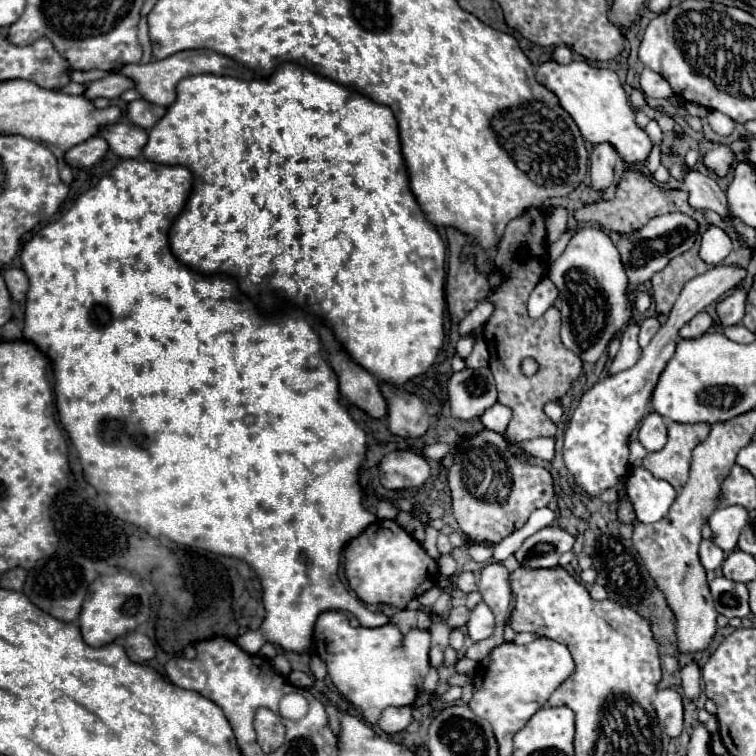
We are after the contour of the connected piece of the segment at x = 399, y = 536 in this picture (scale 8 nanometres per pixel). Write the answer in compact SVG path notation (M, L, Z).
M396 520L372 522L360 536L348 542L344 558L348 584L366 604L390 604L404 608L412 598L436 586L428 584L436 582L436 560L432 560Z

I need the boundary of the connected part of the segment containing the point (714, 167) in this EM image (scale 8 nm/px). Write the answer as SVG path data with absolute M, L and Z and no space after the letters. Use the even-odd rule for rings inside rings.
M718 144L702 156L702 164L716 176L726 176L730 168L736 164L736 154L728 144Z

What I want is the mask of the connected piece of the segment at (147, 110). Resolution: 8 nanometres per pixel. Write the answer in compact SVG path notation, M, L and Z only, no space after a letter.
M134 100L128 104L128 120L144 130L150 130L152 124L156 124L160 116L164 116L164 112L166 112L164 106L156 106L156 104L152 106L146 100Z

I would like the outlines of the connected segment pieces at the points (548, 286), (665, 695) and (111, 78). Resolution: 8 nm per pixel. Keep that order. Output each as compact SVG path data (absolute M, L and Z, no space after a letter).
M542 280L534 290L530 298L530 316L540 318L558 298L558 288L552 284L552 280Z
M666 688L666 690L658 690L652 706L658 714L658 724L660 728L670 736L676 738L682 732L684 726L684 716L682 716L682 698L678 692Z
M110 72L104 78L100 78L96 82L90 82L84 96L88 100L100 98L100 96L112 100L112 98L118 98L120 94L124 94L130 88L134 88L134 80L132 78L128 78L128 76L120 74L120 72Z

